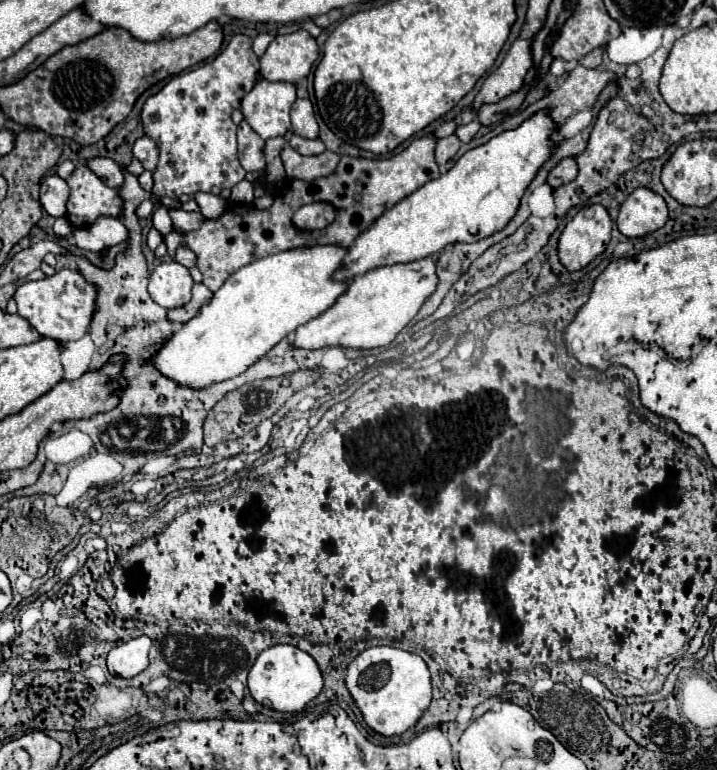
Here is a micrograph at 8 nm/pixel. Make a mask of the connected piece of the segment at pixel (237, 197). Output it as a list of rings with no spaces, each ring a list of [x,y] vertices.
[[[248,179],[240,181],[238,185],[234,185],[232,189],[232,195],[230,195],[230,201],[234,203],[244,203],[244,205],[250,205],[254,201],[254,187]]]

